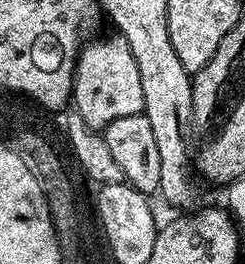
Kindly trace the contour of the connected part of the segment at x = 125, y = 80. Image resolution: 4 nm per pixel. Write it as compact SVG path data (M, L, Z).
M110 33L107 39L98 39L81 48L74 65L73 110L89 127L104 129L120 117L143 114L144 89L140 89L140 69L128 49L128 41L117 33Z

